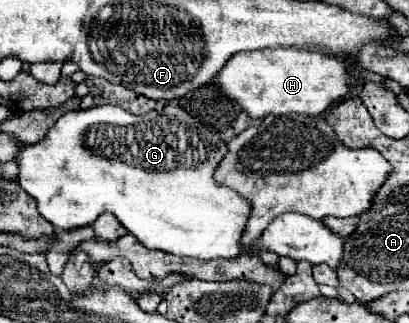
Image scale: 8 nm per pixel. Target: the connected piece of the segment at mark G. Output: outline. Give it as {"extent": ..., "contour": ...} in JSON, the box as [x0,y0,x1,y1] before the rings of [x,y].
{"extent":[17,81,345,269],"contour":[[[211,81],[209,85],[205,87],[199,87],[197,89],[197,95],[203,95],[203,103],[201,107],[197,109],[197,113],[191,113],[187,111],[181,103],[177,101],[171,101],[171,103],[165,103],[165,105],[159,105],[157,109],[149,111],[149,113],[143,113],[143,115],[133,115],[131,111],[123,109],[123,107],[117,107],[117,105],[101,105],[101,107],[91,107],[91,109],[79,109],[79,111],[69,111],[67,115],[59,117],[59,121],[53,125],[53,129],[49,129],[49,133],[45,135],[45,139],[41,139],[39,143],[35,145],[25,145],[21,147],[19,155],[17,155],[17,163],[19,163],[19,185],[37,201],[37,211],[57,229],[57,231],[73,231],[73,229],[79,229],[79,227],[85,227],[85,225],[91,225],[101,213],[107,213],[111,211],[117,221],[133,235],[137,237],[137,241],[141,245],[145,245],[147,249],[159,249],[159,251],[165,251],[165,253],[171,253],[171,255],[177,255],[177,257],[193,257],[193,259],[199,259],[199,261],[211,261],[211,259],[235,259],[239,255],[257,255],[257,251],[273,251],[277,253],[279,257],[291,257],[293,261],[309,261],[311,265],[319,265],[319,263],[327,263],[331,269],[337,269],[339,263],[341,263],[341,257],[343,257],[343,245],[345,245],[345,239],[339,237],[337,233],[329,231],[329,227],[323,223],[323,221],[317,221],[317,219],[309,219],[307,215],[303,213],[285,213],[281,217],[277,217],[273,223],[269,223],[269,227],[261,233],[261,237],[253,243],[253,247],[245,245],[243,243],[243,233],[245,233],[245,225],[247,225],[247,219],[251,215],[251,201],[245,199],[243,195],[237,195],[237,191],[229,189],[229,187],[223,187],[215,181],[215,169],[219,167],[221,159],[225,157],[227,153],[227,143],[221,139],[219,135],[219,129],[233,129],[233,123],[235,123],[235,117],[239,115],[241,107],[239,105],[233,105],[235,101],[231,101],[229,97],[225,97],[219,89],[217,89],[217,83]]]}

